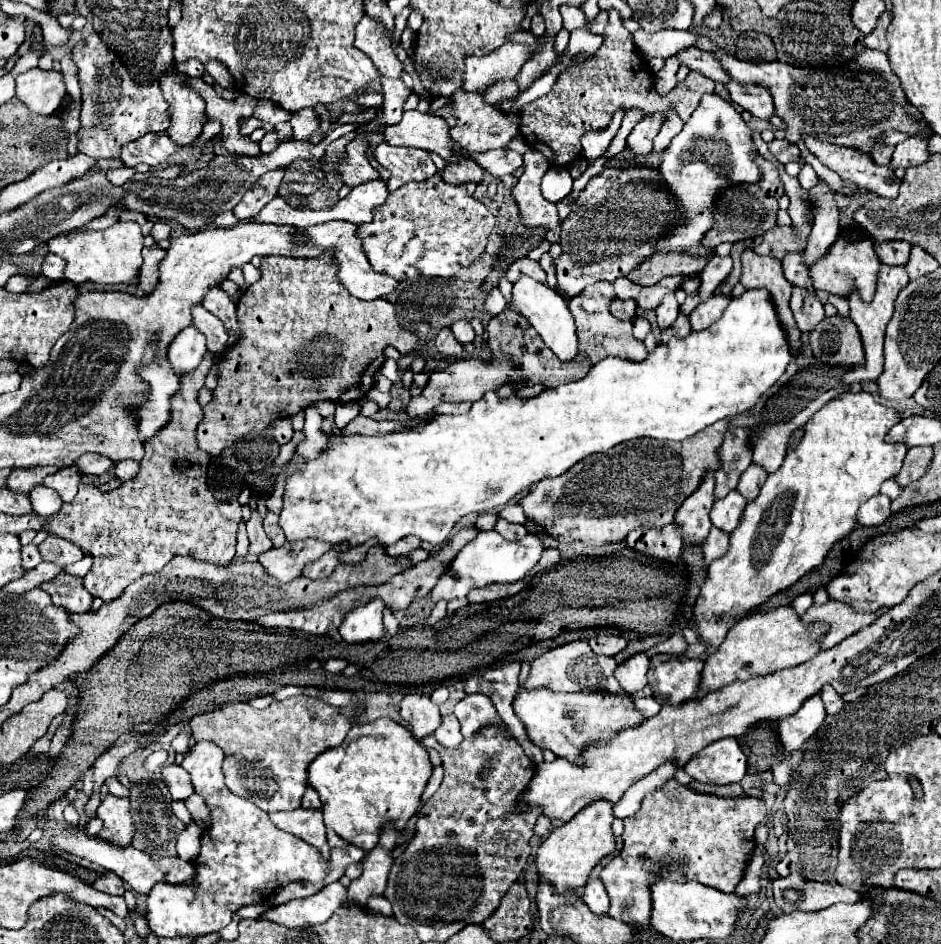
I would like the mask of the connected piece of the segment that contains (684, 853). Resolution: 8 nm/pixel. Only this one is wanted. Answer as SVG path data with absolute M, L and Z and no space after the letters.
M675 779L667 781L659 791L643 799L635 815L623 819L623 849L619 857L609 861L601 871L611 901L609 915L631 927L649 925L651 871L659 871L671 879L685 875L685 879L695 879L723 893L733 893L753 853L753 831L765 817L765 801L757 795L735 799L703 795L677 785Z

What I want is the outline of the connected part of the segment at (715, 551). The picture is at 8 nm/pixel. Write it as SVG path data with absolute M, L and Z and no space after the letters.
M713 527L709 537L703 543L703 553L705 553L705 565L709 565L711 561L723 557L729 549L729 533Z

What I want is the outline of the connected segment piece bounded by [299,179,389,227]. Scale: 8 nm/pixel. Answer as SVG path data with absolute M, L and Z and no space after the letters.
M373 179L353 187L351 193L343 197L331 211L323 211L323 215L299 215L299 219L303 221L303 227L327 223L333 219L351 223L369 223L373 209L383 205L387 195L389 195L387 185L381 179Z

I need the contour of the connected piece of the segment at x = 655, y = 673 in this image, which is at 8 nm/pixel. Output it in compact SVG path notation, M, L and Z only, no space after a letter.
M665 653L653 657L647 679L655 693L655 701L661 705L677 705L681 701L695 699L701 669L703 661L699 659Z

